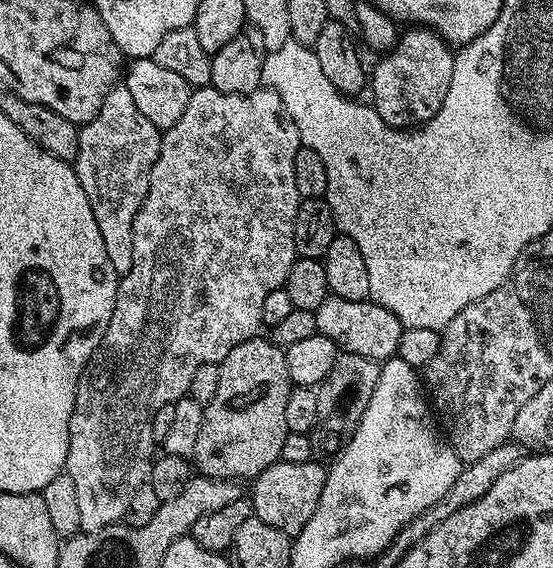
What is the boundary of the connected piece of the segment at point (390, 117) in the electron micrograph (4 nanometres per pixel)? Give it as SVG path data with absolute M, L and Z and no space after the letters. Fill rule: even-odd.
M407 27L399 35L398 43L389 52L377 57L378 65L369 73L369 99L376 114L380 114L390 128L413 130L428 123L438 113L440 106L444 106L444 98L452 82L454 57L451 45L432 29Z

